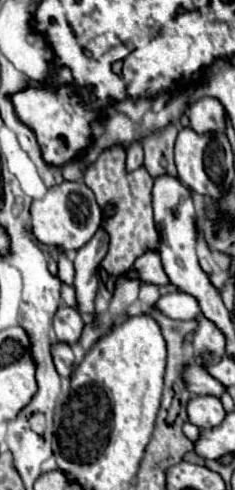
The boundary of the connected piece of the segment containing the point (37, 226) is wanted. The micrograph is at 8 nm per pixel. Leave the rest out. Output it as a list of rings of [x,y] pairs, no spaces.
[[[63,182],[61,186],[49,188],[41,200],[31,204],[33,236],[47,246],[63,246],[65,250],[81,248],[97,232],[101,224],[101,206],[95,194],[85,186],[85,182]]]

